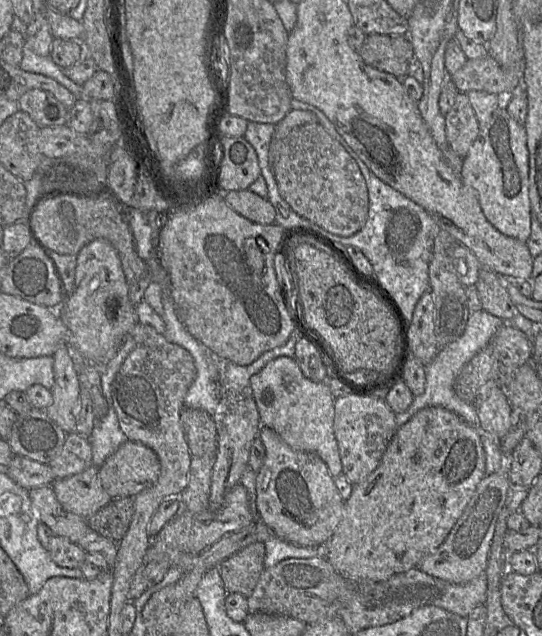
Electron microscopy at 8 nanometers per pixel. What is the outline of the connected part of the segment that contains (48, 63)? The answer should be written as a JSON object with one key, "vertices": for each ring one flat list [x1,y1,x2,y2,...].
{"vertices":[[26,42,23,46,22,60,19,68,26,72,41,74,52,78,68,89,76,98,84,97,84,89,82,86,70,80,64,74,64,71,58,67,49,56,39,56,35,54,26,46]]}

